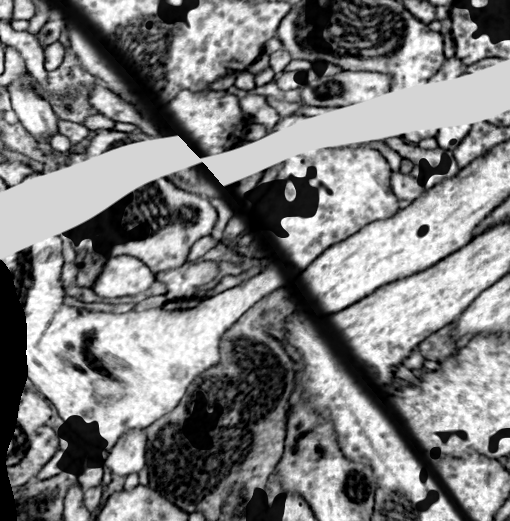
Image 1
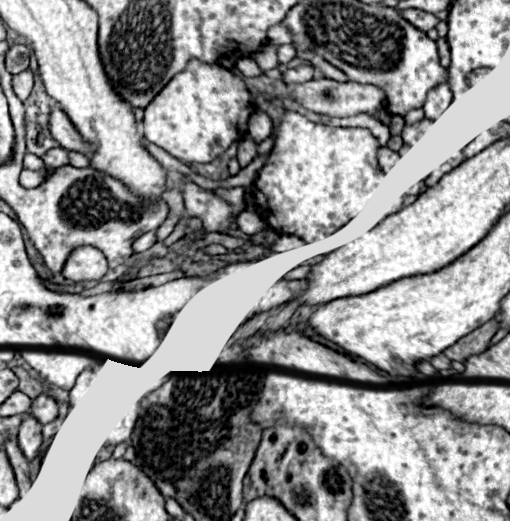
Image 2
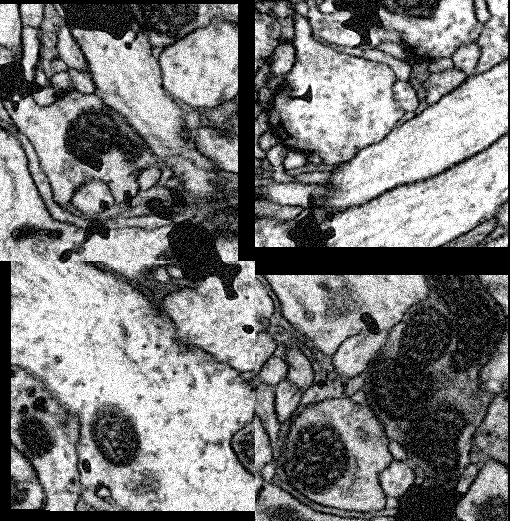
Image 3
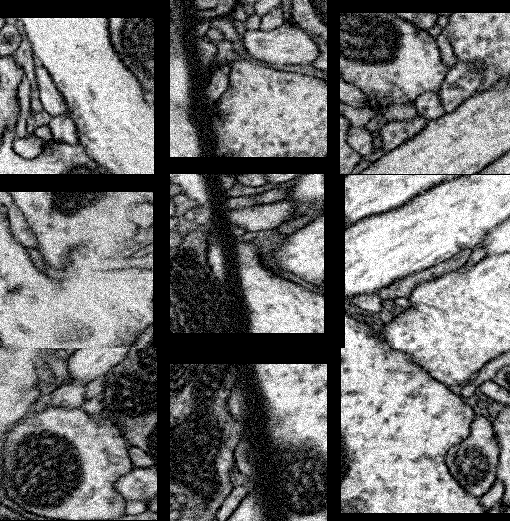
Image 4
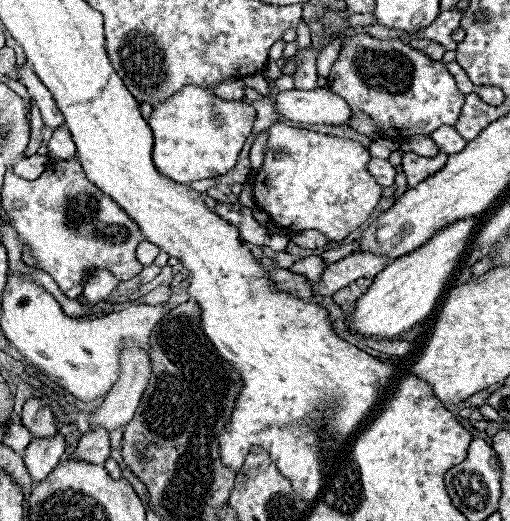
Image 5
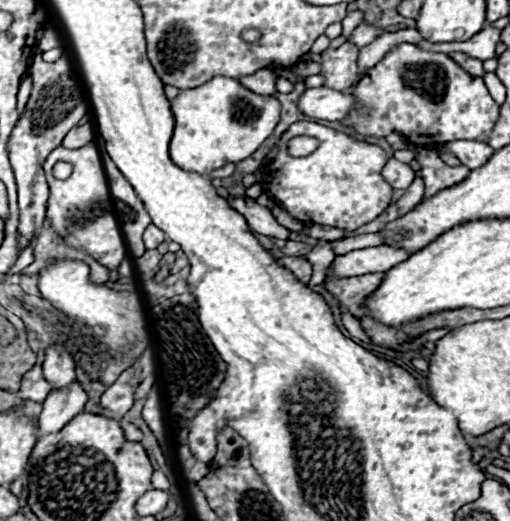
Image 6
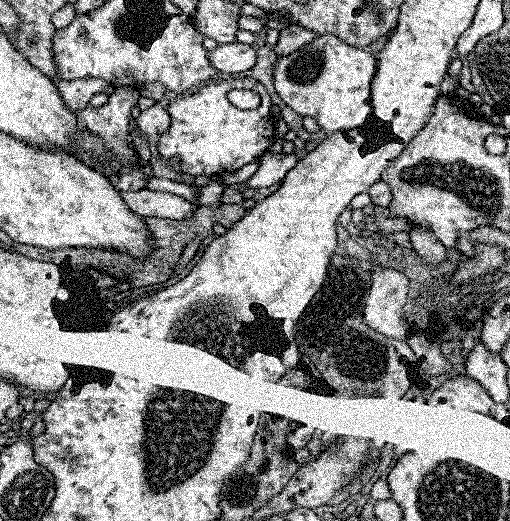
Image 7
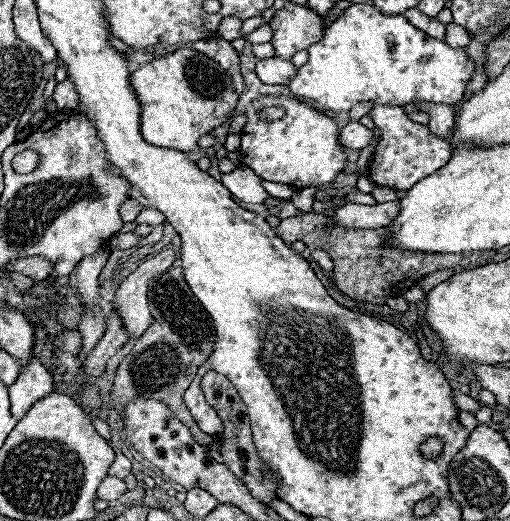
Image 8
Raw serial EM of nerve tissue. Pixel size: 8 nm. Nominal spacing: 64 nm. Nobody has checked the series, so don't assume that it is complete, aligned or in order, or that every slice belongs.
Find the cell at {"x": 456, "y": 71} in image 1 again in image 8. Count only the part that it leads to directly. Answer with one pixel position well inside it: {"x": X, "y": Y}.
{"x": 442, "y": 118}

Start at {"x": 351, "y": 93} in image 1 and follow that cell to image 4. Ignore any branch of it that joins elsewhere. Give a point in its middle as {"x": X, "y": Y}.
{"x": 286, "y": 47}

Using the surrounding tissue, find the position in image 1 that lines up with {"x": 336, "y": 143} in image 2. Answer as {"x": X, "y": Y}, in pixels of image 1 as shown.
{"x": 339, "y": 163}

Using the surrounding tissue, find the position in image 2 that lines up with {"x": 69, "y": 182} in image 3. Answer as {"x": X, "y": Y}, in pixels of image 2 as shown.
{"x": 65, "y": 257}

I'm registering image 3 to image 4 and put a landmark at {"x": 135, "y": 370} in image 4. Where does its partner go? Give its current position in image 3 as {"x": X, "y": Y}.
{"x": 395, "y": 362}

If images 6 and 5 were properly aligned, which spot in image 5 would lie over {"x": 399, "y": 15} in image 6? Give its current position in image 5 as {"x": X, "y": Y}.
{"x": 354, "y": 11}

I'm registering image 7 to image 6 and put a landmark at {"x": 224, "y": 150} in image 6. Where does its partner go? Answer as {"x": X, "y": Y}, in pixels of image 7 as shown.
{"x": 316, "y": 105}

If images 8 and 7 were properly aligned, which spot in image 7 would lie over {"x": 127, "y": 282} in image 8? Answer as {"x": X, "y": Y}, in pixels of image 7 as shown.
{"x": 386, "y": 269}

